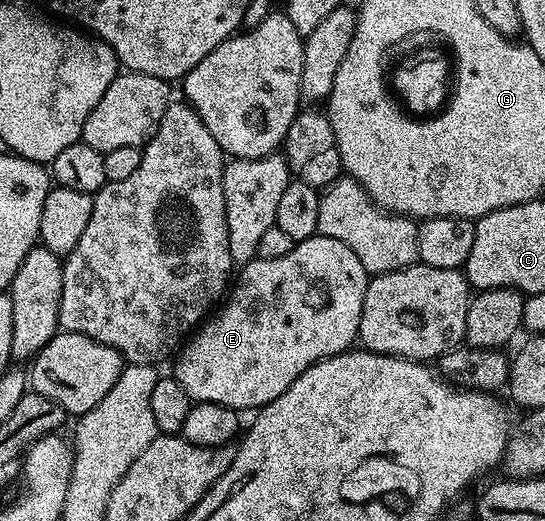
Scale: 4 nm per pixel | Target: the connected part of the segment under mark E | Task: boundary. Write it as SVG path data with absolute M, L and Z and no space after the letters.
M322 235L296 241L293 251L281 255L281 259L253 260L238 270L231 298L229 293L222 302L223 310L200 324L194 336L178 350L179 362L173 376L185 387L192 402L217 403L236 411L258 411L273 403L309 367L327 357L346 353L356 344L368 280L361 259L345 243Z

